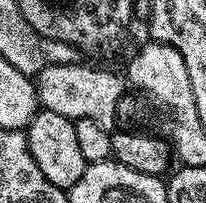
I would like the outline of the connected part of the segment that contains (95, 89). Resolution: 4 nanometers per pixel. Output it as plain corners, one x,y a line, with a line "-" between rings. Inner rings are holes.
52,64
43,68
34,80
36,94
43,111
62,114
72,121
91,118
104,129
111,131
117,121
117,104
125,95
126,80
120,73
86,64

